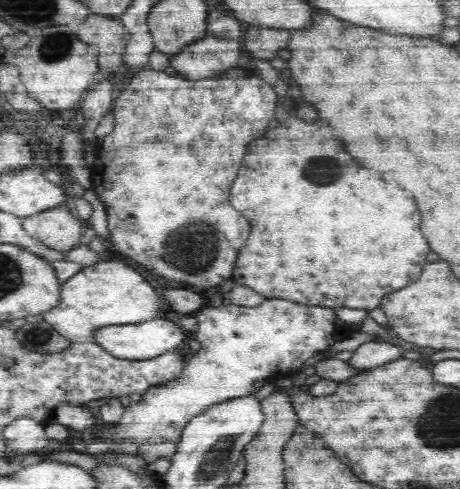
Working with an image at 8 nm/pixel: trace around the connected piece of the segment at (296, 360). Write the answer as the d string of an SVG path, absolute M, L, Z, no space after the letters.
M265 297L262 304L256 306L221 305L212 307L206 305L194 314L198 319L196 339L202 344L200 350L194 352L194 357L184 366L180 377L167 383L149 388L148 393L138 403L126 408L122 418L109 429L97 434L96 439L134 441L137 444L158 444L165 441L178 442L184 424L207 407L234 398L250 395L250 386L256 380L274 379L280 375L296 372L302 364L315 353L327 351L336 342L353 336L356 332L350 324L344 323L334 311L334 308L320 305L300 304L286 300L283 297Z

